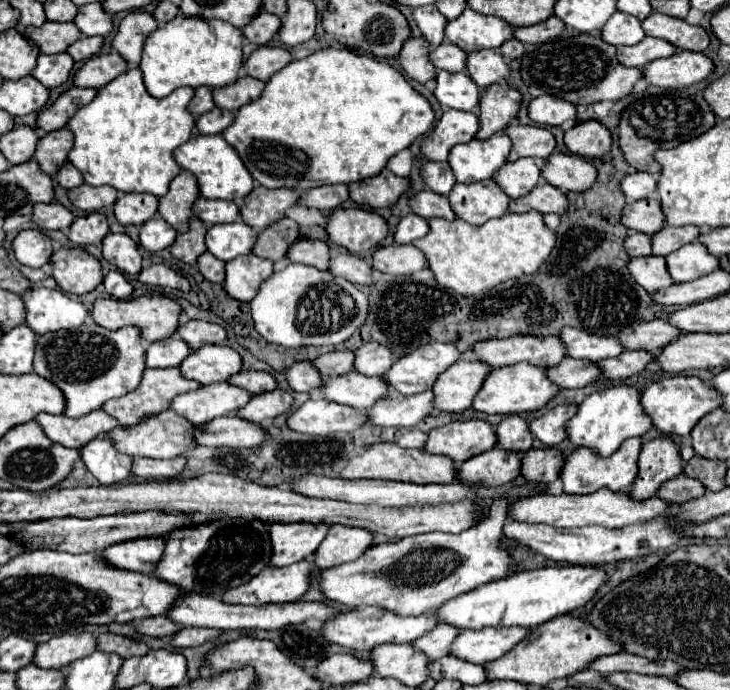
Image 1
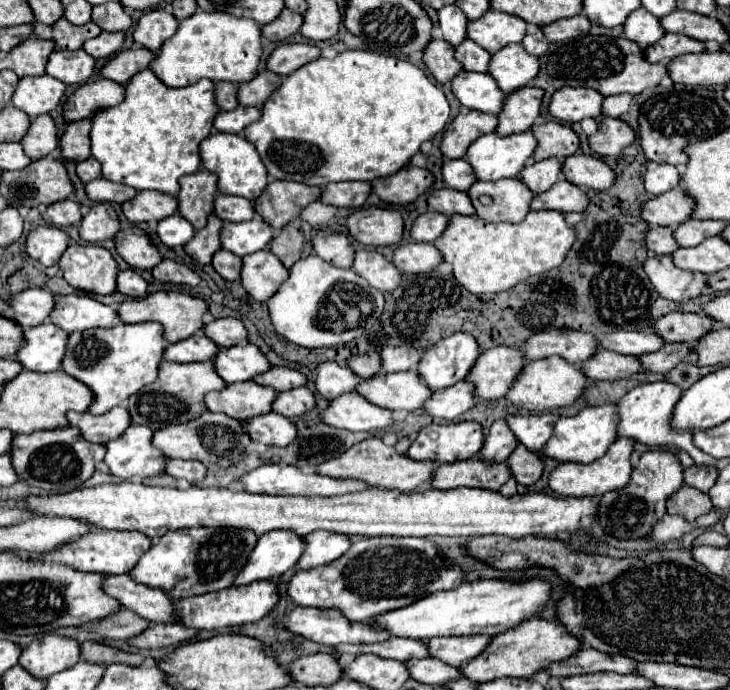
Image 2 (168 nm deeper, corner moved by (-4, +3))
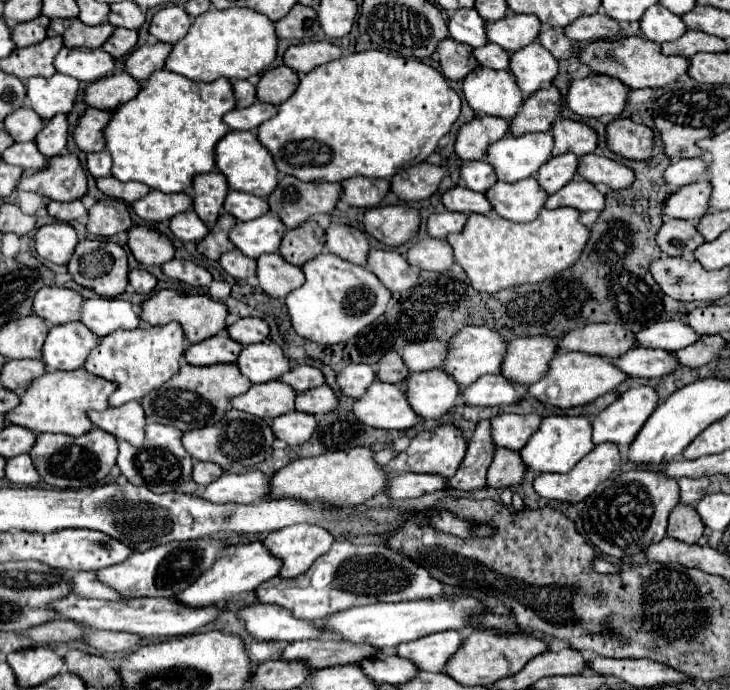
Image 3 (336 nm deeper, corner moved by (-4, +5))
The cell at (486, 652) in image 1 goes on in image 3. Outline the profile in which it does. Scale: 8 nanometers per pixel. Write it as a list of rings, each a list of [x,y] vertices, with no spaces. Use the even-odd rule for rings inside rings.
[[[443,630],[399,644],[395,652],[397,656],[411,660],[417,670],[441,672],[443,664],[447,664],[451,654],[455,654],[455,648],[459,648],[461,640],[463,636],[457,630]]]

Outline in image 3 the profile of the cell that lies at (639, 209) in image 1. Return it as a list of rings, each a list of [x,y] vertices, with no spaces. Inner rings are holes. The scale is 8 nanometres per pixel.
[[[707,180],[693,182],[683,186],[681,190],[673,192],[665,200],[665,216],[669,218],[683,218],[683,220],[699,220],[709,210],[709,196],[711,184]]]

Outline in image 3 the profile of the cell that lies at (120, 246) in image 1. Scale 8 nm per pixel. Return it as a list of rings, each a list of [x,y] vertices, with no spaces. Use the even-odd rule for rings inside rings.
[[[133,226],[129,230],[127,246],[135,260],[143,266],[163,266],[175,256],[175,246],[169,236],[147,226]]]

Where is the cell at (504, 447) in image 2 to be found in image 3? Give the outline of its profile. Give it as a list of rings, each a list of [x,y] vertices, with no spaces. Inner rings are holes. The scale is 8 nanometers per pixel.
[[[479,420],[473,436],[467,440],[467,454],[457,474],[447,482],[445,490],[475,492],[485,488],[485,474],[493,460],[495,444],[491,440],[489,420]]]

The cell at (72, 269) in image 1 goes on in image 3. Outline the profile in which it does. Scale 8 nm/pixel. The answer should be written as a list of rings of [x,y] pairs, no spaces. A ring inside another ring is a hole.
[[[95,238],[95,240],[79,242],[79,246],[77,246],[77,250],[75,250],[75,254],[67,266],[69,266],[69,272],[73,274],[73,280],[79,286],[89,288],[89,290],[93,290],[105,298],[115,298],[115,296],[123,294],[127,284],[129,284],[127,254],[119,244],[115,244],[111,240],[97,240]]]

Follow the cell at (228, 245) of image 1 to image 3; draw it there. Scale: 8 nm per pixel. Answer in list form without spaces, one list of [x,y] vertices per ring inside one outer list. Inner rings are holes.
[[[267,214],[249,222],[237,222],[231,230],[231,242],[249,258],[259,258],[261,254],[279,252],[281,238],[285,234],[285,224],[275,214]]]

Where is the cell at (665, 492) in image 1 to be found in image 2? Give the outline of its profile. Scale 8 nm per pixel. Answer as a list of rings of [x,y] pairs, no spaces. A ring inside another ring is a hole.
[[[681,486],[669,500],[667,500],[667,512],[669,514],[687,514],[687,518],[697,518],[699,514],[707,514],[711,508],[711,498],[693,488],[693,486]]]

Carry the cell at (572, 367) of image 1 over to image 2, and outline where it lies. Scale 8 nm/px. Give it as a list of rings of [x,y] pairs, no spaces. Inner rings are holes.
[[[607,350],[595,352],[587,362],[581,364],[581,372],[591,380],[619,380],[639,372],[641,366],[637,356],[623,356]]]

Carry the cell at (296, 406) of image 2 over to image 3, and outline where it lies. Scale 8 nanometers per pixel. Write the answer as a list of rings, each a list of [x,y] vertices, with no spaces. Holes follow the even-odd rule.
[[[327,384],[313,388],[313,392],[303,392],[295,400],[295,408],[299,412],[309,412],[315,416],[321,416],[325,412],[333,412],[337,408],[337,404],[339,404],[339,396]]]

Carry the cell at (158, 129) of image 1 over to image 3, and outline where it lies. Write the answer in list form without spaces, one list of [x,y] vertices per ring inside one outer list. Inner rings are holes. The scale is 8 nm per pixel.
[[[159,70],[151,74],[143,90],[133,100],[115,110],[111,124],[105,128],[107,150],[113,156],[113,176],[121,182],[137,180],[161,192],[191,190],[193,176],[211,172],[215,168],[215,146],[229,132],[223,116],[233,108],[235,94],[229,78],[217,78],[215,82],[197,82],[169,70]]]

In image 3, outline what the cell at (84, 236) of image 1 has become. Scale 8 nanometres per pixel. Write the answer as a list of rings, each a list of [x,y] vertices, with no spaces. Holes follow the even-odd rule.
[[[105,198],[89,208],[87,232],[99,238],[111,238],[117,232],[127,232],[133,226],[129,206],[121,200]]]

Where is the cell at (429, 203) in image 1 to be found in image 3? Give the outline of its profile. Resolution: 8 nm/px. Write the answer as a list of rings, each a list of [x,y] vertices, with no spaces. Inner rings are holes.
[[[455,186],[451,190],[447,190],[443,194],[443,204],[449,211],[462,212],[467,215],[471,213],[486,214],[493,212],[493,206],[491,202],[487,200],[485,194],[481,192],[473,192],[469,188],[463,188],[463,186]]]

